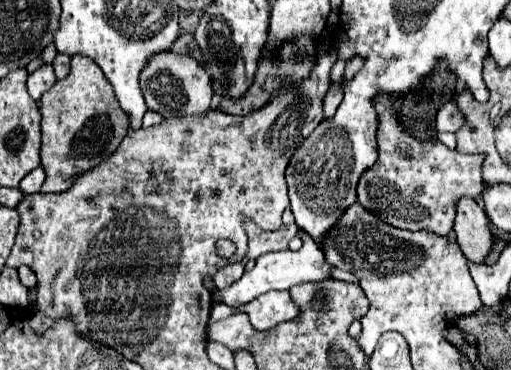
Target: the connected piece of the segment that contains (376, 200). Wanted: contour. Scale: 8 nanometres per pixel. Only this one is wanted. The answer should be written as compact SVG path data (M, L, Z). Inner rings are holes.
M381 94L377 100L379 112L379 160L369 168L357 186L357 202L365 206L367 212L375 214L383 222L403 230L431 230L435 234L447 236L453 230L457 202L465 198L479 198L485 190L481 176L483 154L459 154L449 150L441 142L419 142L417 138L403 132L397 112L395 96Z

